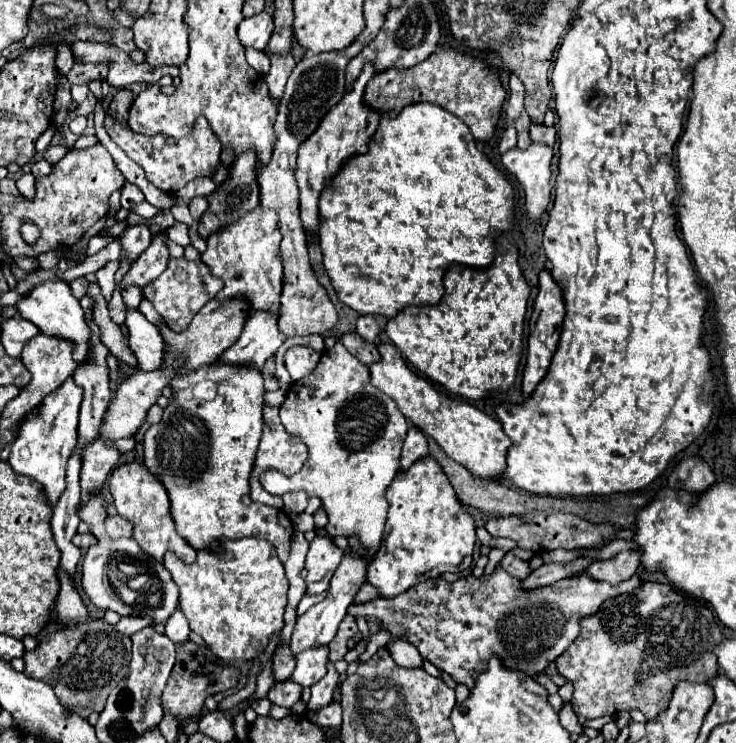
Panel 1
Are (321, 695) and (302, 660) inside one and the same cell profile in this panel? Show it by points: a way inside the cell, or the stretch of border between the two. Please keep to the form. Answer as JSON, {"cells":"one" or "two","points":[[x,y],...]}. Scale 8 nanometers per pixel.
{"cells":"two","points":[[311,687],[314,684],[316,684],[316,682],[318,682],[320,678],[324,677],[325,671],[327,671],[327,665],[329,661]]}

